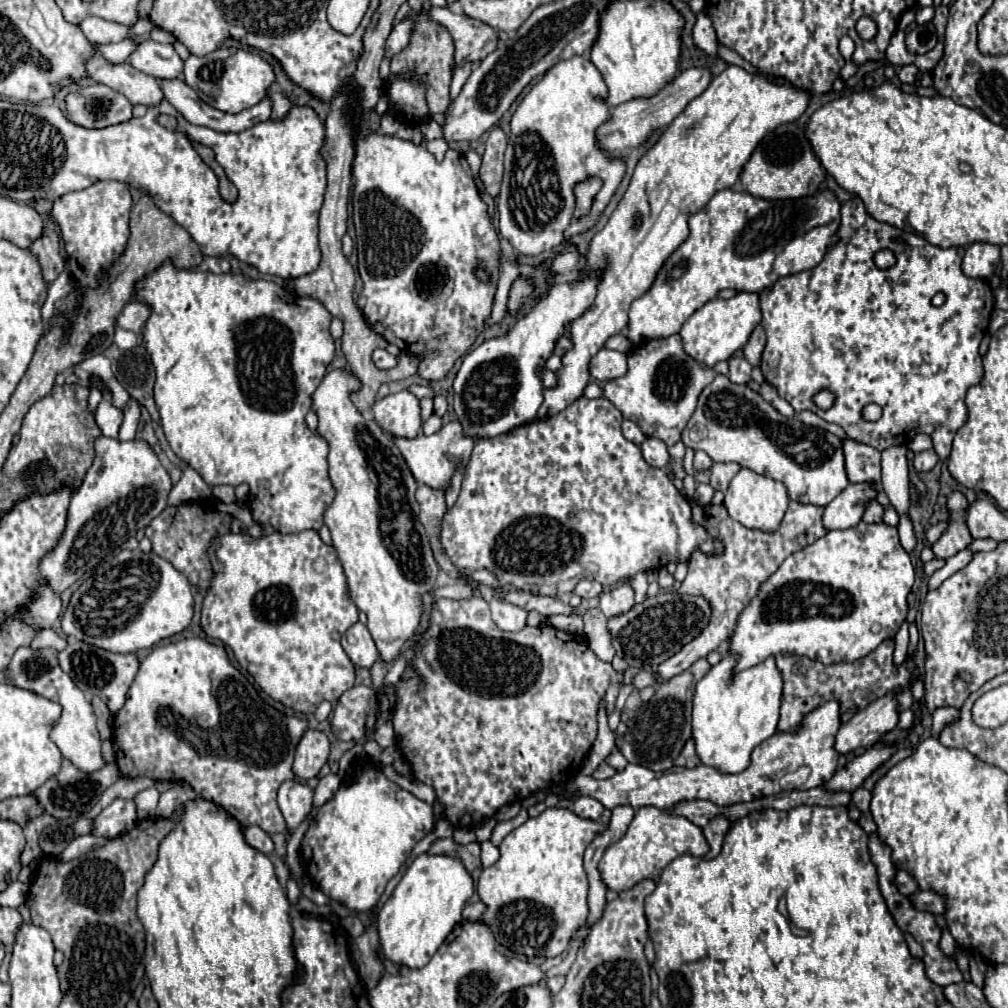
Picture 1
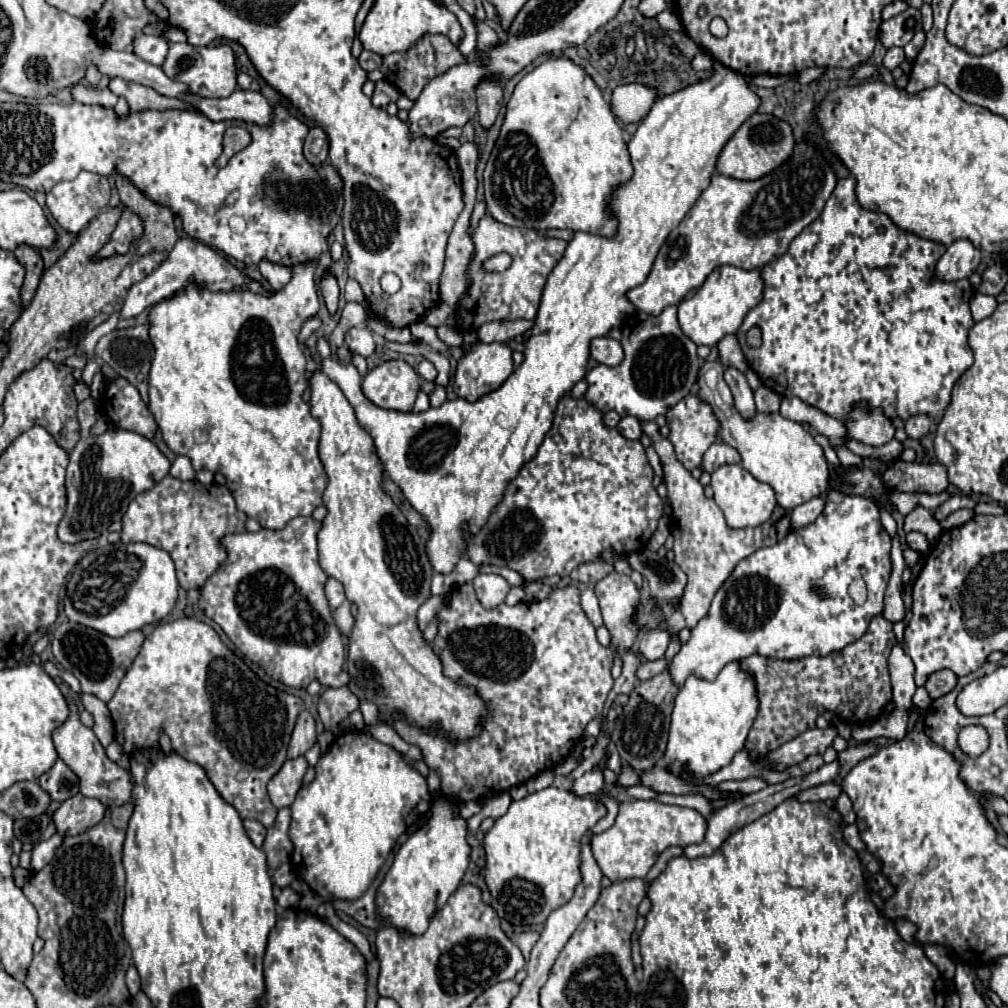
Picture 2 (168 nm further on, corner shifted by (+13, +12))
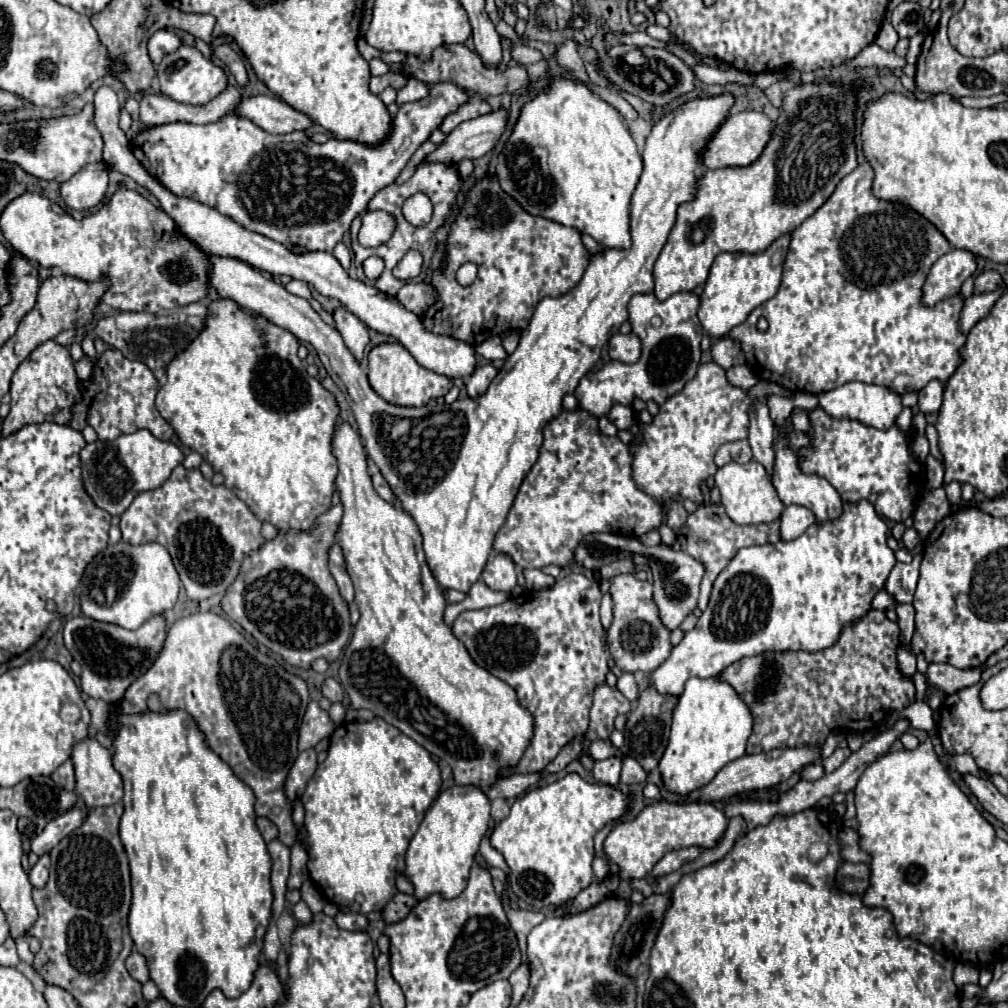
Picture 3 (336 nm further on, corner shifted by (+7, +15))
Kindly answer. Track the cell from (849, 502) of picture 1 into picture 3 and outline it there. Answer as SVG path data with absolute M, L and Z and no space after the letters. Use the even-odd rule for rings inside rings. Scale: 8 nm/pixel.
M786 506L786 510L782 512L782 524L780 524L782 540L794 540L796 536L802 536L808 530L808 526L812 526L814 522L816 522L816 516L810 508Z

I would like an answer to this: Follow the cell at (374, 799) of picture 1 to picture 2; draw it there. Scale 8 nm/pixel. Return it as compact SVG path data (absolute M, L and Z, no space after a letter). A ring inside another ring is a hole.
M346 731L320 757L314 781L302 787L292 803L292 867L320 897L330 893L336 899L358 899L378 875L406 825L428 811L430 803L426 777L396 749L364 731Z

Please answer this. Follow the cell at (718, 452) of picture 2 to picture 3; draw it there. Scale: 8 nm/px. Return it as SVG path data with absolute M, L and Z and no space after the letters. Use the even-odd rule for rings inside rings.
M738 440L738 442L726 442L718 448L716 452L716 466L724 466L728 462L748 462L752 458L752 450L748 440Z

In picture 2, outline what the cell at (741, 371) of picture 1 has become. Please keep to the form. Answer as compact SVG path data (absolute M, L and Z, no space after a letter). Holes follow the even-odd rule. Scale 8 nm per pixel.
M724 369L724 379L732 389L734 395L734 407L736 411L742 415L742 419L754 419L756 405L754 405L754 393L750 389L750 385L746 383L746 377L738 371L738 369Z

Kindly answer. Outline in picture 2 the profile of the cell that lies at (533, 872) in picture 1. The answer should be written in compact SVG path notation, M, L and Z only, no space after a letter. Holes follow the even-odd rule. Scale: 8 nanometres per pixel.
M546 787L520 801L512 801L508 813L496 819L484 837L484 877L498 915L516 925L542 925L554 909L568 903L574 887L582 881L582 835L604 815L606 807L602 801L556 787Z

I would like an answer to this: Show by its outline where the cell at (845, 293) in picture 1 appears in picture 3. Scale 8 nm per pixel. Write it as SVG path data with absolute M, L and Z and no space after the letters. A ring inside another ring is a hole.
M860 164L854 172L850 172L848 176L844 176L840 180L840 184L836 186L834 194L826 200L826 204L822 208L816 210L814 216L810 216L808 220L804 220L804 224L800 224L800 228L796 228L796 232L792 232L792 240L790 240L790 248L788 248L788 256L784 262L784 274L782 274L782 284L780 290L774 298L770 298L768 302L764 302L762 306L758 306L756 310L752 310L752 314L746 318L744 324L736 326L730 330L730 338L738 340L744 354L746 354L746 362L748 368L754 372L754 376L758 380L766 380L772 384L778 384L790 392L806 392L806 394L822 394L828 390L834 390L846 382L858 380L858 382L866 382L866 384L878 384L884 386L900 396L904 396L906 392L920 392L930 380L940 380L942 384L948 382L948 378L958 370L958 366L962 364L962 356L960 350L966 344L966 334L960 330L960 312L964 306L964 300L960 294L954 294L942 302L938 302L936 306L928 308L922 302L922 286L924 280L928 276L928 268L946 252L952 250L950 242L936 230L934 224L930 224L924 216L916 214L914 210L910 210L908 206L902 204L894 204L894 202L884 202L872 196L872 168L870 164ZM764 316L768 320L768 330L766 332L758 332L756 330L756 320Z

